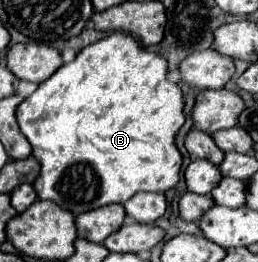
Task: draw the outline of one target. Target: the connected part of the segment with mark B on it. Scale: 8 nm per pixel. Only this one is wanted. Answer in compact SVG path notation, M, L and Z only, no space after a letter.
M112 33L84 47L74 61L62 65L52 77L24 99L16 109L20 133L32 145L32 157L40 163L34 189L40 199L50 199L72 215L80 215L110 203L126 203L140 191L164 193L178 183L182 157L174 147L174 135L184 123L184 99L176 83L166 79L166 59L142 49L134 37Z

